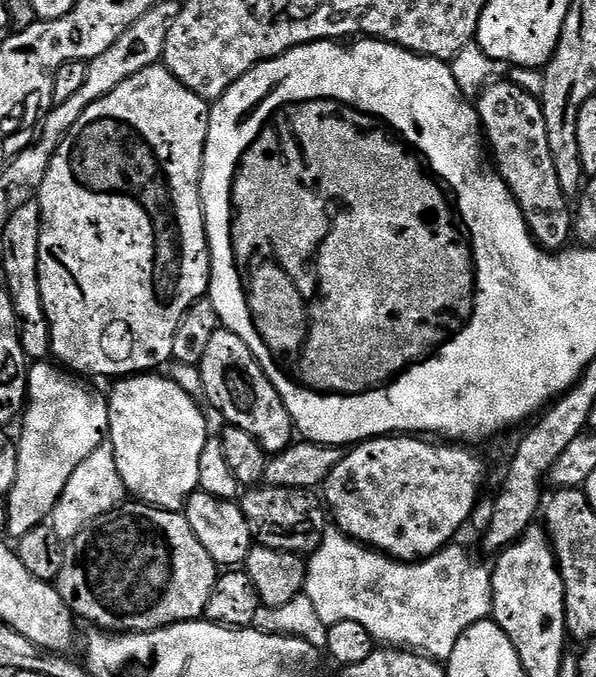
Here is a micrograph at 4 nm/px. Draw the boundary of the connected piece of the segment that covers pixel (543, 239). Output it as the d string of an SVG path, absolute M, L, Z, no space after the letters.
M510 79L499 80L489 83L475 101L480 127L491 151L496 151L495 167L518 202L533 240L545 251L561 251L573 235L574 214L569 197L560 186L554 158L550 158L542 106L537 97Z

